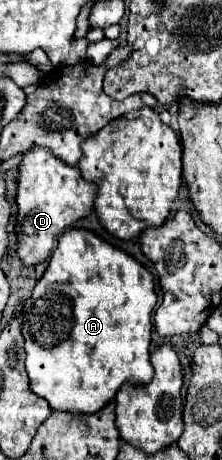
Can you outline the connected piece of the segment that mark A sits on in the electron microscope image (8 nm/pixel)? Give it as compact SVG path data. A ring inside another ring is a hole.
M71 229L67 233L63 233L59 237L59 245L51 255L49 267L45 271L45 275L37 281L33 295L29 297L29 301L23 305L23 313L21 313L21 321L23 321L23 339L25 339L25 367L27 367L27 375L29 375L29 385L31 391L43 399L47 399L49 407L53 411L69 411L75 415L85 415L85 413L97 413L99 409L103 409L109 401L115 399L117 391L121 389L123 383L131 383L131 385L147 385L153 377L153 367L149 361L149 345L151 345L151 313L153 307L157 303L157 295L155 295L155 283L151 273L139 265L131 255L115 249L113 245L105 243L103 239L99 239L97 235L93 235L91 231L85 229Z

